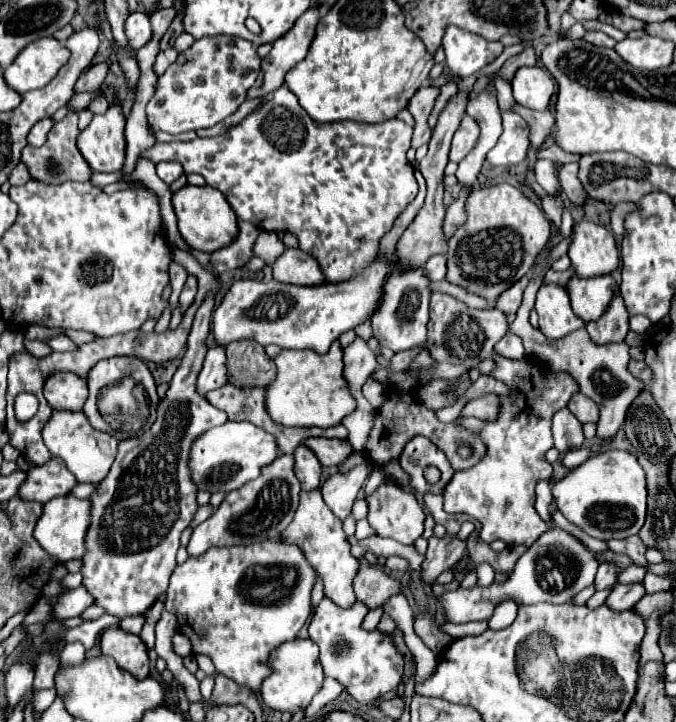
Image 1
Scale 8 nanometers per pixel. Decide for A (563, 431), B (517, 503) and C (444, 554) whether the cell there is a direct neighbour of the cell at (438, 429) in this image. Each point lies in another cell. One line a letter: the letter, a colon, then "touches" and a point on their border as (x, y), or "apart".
A: apart
B: touches (479, 439)
C: apart

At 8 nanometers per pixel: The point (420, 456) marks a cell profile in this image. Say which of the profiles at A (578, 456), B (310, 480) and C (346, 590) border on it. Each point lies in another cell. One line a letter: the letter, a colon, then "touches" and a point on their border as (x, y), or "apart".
A: apart
B: apart
C: apart

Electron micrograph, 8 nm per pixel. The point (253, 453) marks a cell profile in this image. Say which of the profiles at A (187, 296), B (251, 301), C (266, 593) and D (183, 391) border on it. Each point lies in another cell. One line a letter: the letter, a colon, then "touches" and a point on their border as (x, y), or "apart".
A: apart
B: apart
C: apart
D: touches (190, 452)

